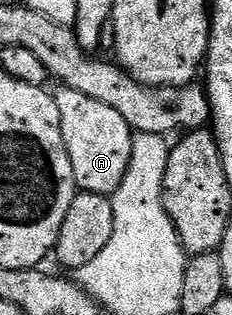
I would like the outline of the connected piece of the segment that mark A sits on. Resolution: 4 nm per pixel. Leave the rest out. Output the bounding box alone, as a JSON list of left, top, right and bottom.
[53,87,135,197]

